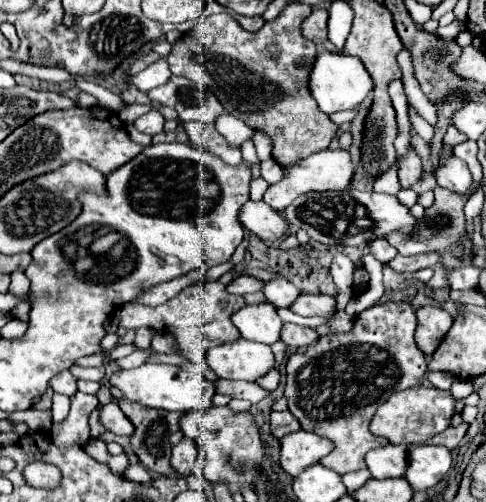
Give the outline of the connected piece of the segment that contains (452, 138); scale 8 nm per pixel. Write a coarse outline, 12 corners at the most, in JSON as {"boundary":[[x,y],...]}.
{"boundary":[[448,126],[444,144],[452,150],[456,144],[468,140],[454,126]]}

